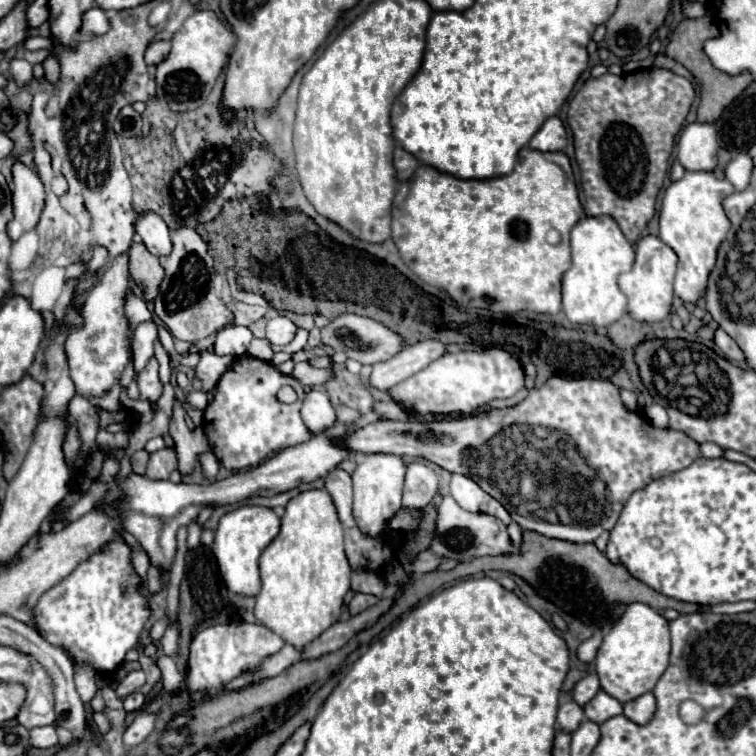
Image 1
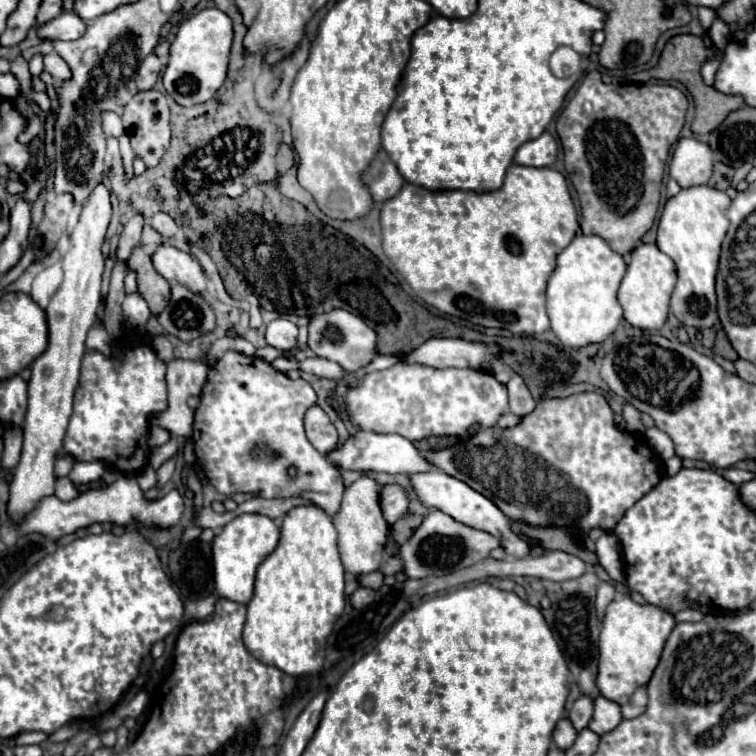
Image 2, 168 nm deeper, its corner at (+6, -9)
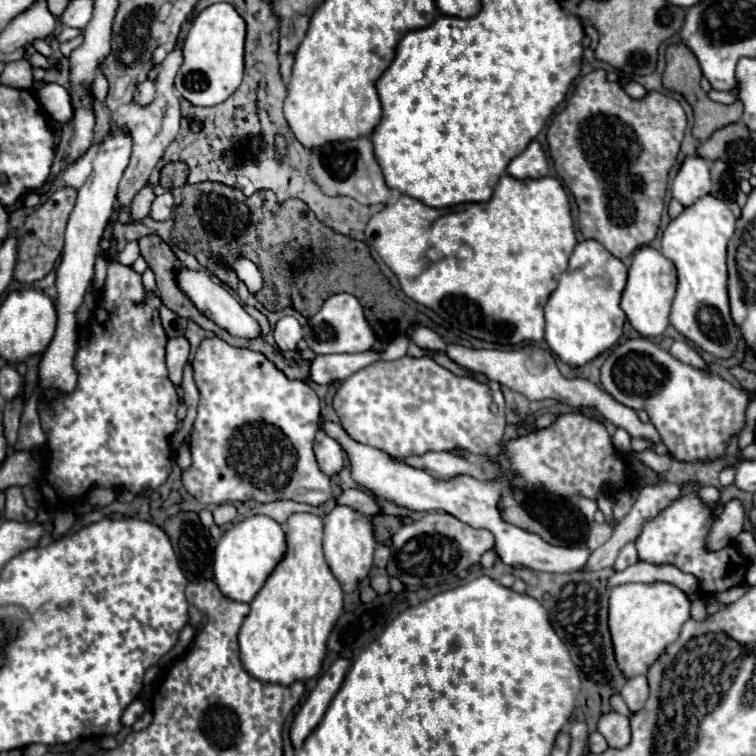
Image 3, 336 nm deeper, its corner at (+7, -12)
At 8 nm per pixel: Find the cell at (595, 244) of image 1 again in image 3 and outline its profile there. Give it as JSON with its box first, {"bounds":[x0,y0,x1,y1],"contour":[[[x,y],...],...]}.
{"bounds":[544,240,626,366],"contour":[[[584,240],[574,248],[566,272],[544,306],[546,342],[562,362],[582,366],[618,342],[626,320],[620,308],[624,286],[626,266],[598,240]]]}

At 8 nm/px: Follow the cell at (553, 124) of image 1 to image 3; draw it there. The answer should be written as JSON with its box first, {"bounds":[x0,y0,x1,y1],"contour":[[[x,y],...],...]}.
{"bounds":[508,140,548,178],"contour":[[[532,140],[528,148],[508,164],[508,174],[514,178],[542,178],[548,174],[548,158],[538,140]]]}

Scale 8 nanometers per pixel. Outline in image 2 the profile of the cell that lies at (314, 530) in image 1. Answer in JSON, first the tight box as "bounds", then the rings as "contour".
{"bounds":[243,505,345,677],"contour":[[[317,505],[293,507],[283,519],[279,545],[257,569],[255,593],[247,605],[247,621],[243,629],[243,641],[249,653],[267,665],[277,665],[277,669],[293,677],[319,673],[325,661],[325,639],[345,609],[343,575],[345,571],[337,551],[337,531],[333,519]]]}

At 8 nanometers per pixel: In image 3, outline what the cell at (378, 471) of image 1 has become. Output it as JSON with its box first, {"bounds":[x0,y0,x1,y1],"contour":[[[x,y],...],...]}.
{"bounds":[324,504,378,584],"contour":[[[336,504],[332,508],[332,512],[328,514],[328,520],[324,524],[324,554],[326,554],[326,562],[332,570],[332,574],[336,576],[336,580],[340,584],[348,584],[348,582],[362,582],[374,562],[374,550],[376,550],[378,542],[374,538],[374,528],[372,528],[372,520],[360,512],[356,512],[350,506],[344,504]]]}

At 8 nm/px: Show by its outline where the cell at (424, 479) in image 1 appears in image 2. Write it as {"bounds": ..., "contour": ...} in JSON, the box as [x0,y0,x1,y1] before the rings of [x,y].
{"bounds":[381,485,409,525],"contour":[[[383,485],[381,487],[381,511],[385,513],[385,521],[393,525],[399,517],[407,513],[409,499],[407,493],[399,485]]]}

